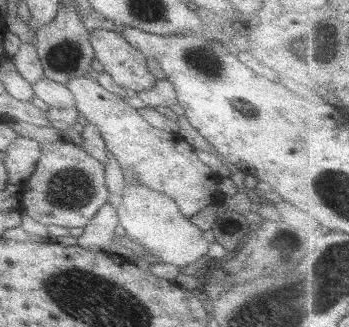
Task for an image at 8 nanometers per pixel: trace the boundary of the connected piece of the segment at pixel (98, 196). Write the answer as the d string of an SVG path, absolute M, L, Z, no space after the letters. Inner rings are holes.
M56 140L40 145L40 155L33 172L20 184L21 208L29 218L43 225L54 224L65 228L83 228L95 211L107 203L107 192L103 181L103 168L97 160L87 156L77 145Z

